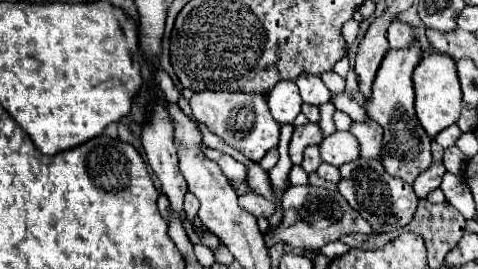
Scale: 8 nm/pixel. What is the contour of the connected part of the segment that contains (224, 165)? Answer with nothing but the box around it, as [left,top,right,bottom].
[204,148,248,182]

